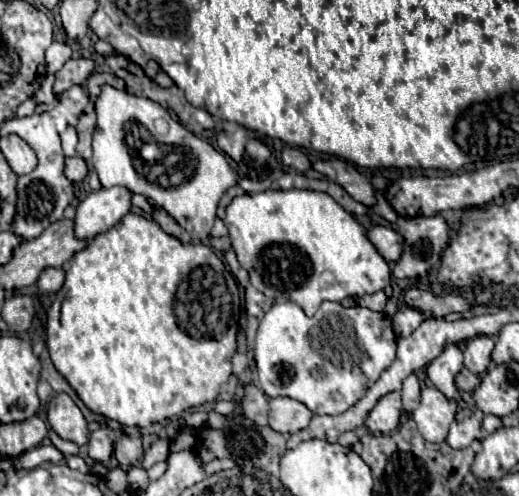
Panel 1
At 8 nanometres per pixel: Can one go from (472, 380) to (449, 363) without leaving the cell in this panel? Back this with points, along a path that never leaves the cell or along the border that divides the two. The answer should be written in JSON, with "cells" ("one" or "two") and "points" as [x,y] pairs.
{"cells":"two","points":[[463,366],[463,369],[458,373],[458,375],[456,375],[455,378],[457,390],[460,390],[463,394]]}

